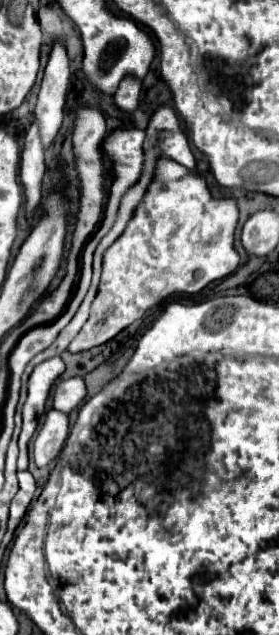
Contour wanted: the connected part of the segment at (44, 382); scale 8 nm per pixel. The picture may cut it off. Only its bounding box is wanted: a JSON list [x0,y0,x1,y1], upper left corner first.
[18,357,64,471]

